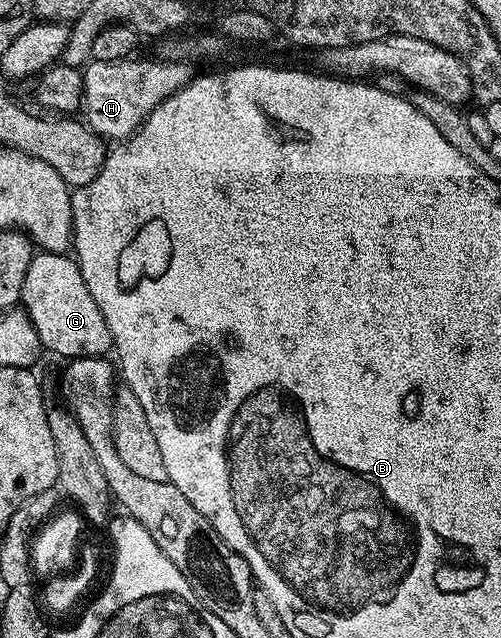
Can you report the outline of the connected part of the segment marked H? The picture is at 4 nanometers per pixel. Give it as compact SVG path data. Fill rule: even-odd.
M131 57L122 61L90 61L82 71L82 107L84 112L86 111L84 122L97 135L108 141L113 139L122 141L133 135L141 127L142 122L150 116L152 109L156 109L156 105L172 97L172 93L184 89L184 85L188 85L196 75L195 68L188 63L166 63L157 57L138 58Z

